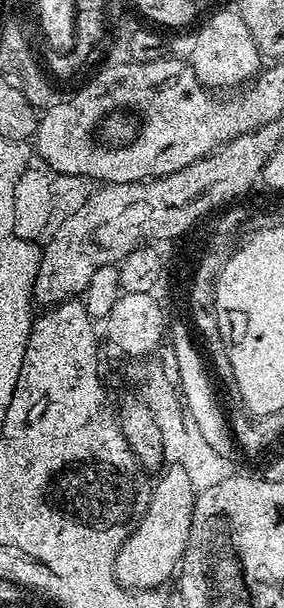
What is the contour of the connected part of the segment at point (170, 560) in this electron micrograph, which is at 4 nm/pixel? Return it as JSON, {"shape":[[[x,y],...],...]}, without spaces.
{"shape":[[[169,466],[161,474],[161,481],[152,485],[148,510],[137,527],[130,531],[129,537],[121,543],[123,554],[118,554],[116,558],[116,568],[133,568],[135,582],[153,582],[153,590],[165,586],[172,576],[174,579],[191,534],[193,513],[189,489],[191,478],[185,475],[182,467]]]}

